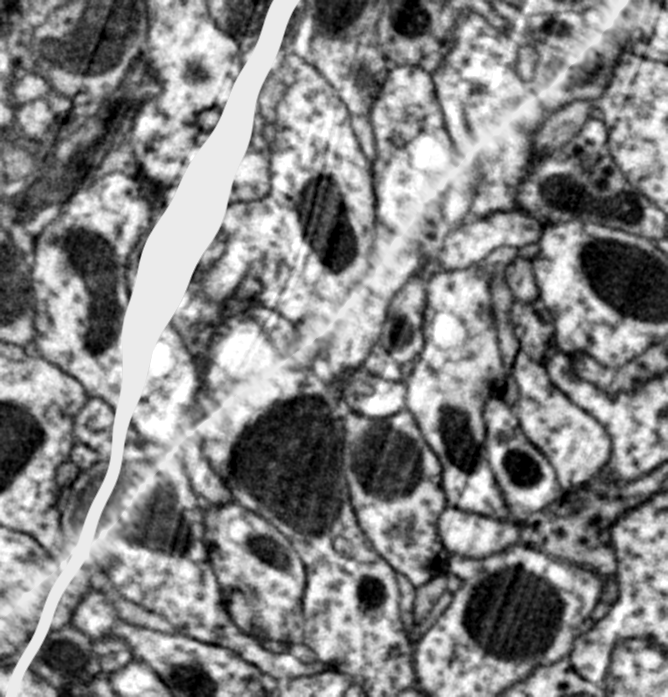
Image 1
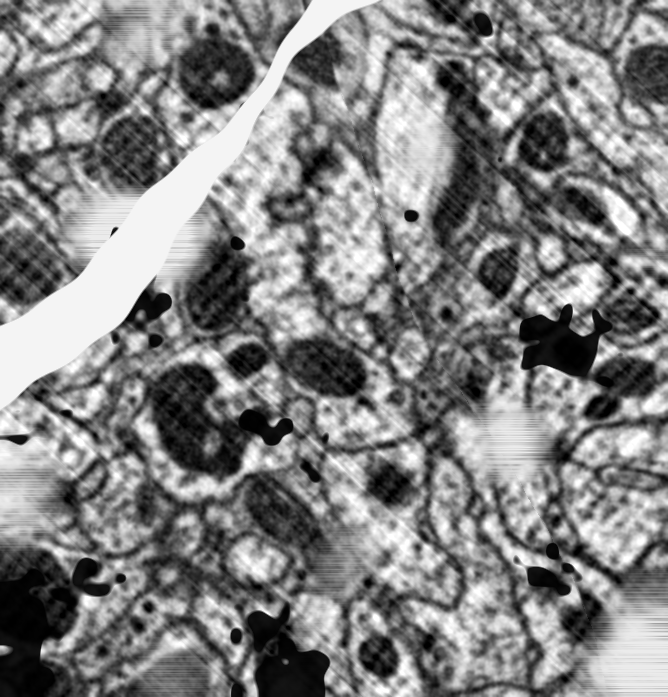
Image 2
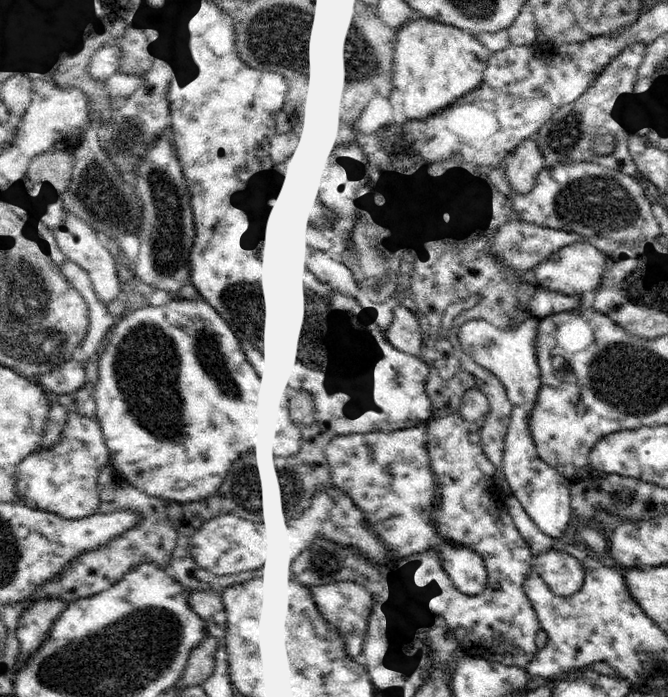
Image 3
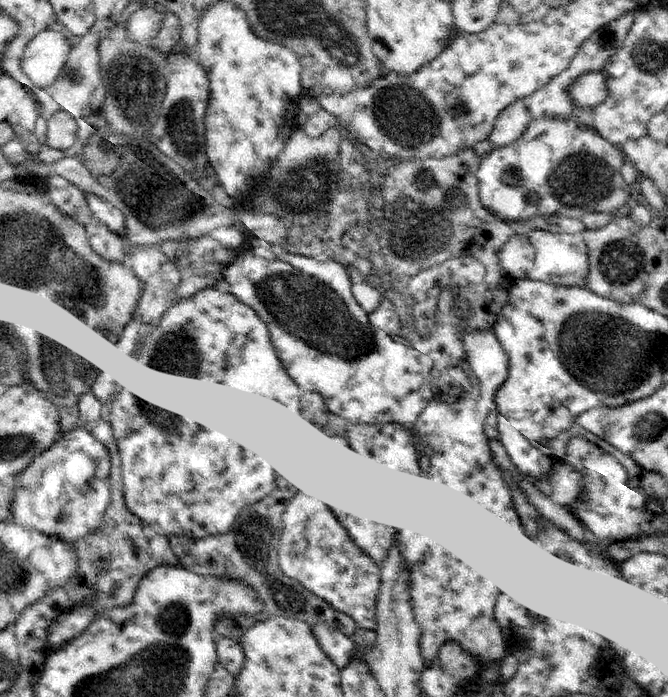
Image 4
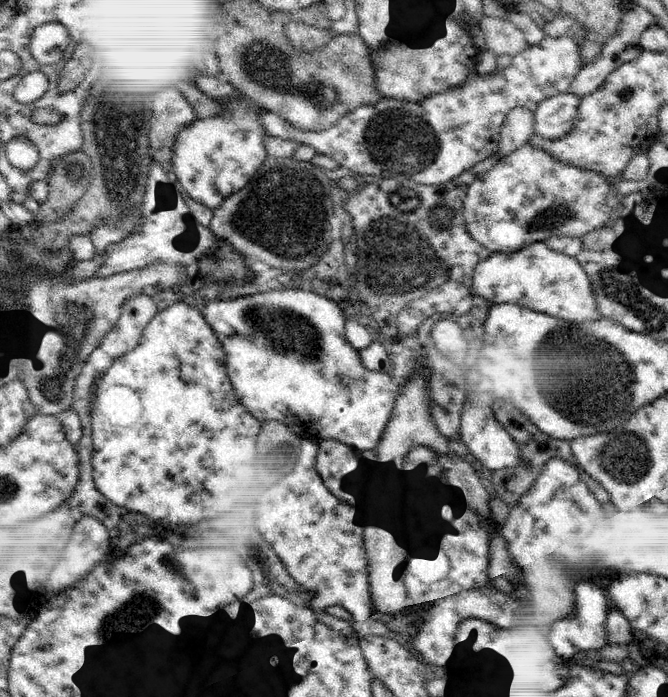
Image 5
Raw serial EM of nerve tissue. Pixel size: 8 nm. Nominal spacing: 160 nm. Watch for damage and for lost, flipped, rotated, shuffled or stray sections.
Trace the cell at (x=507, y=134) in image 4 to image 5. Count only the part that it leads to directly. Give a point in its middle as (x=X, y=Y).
(x=518, y=128)

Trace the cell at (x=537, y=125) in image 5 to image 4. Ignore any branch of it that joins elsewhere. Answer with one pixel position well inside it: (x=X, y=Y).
(x=589, y=90)

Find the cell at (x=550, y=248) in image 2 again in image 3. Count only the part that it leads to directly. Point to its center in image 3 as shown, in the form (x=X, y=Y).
(x=578, y=268)

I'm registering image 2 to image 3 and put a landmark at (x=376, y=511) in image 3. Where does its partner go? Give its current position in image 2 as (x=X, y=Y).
(x=369, y=533)

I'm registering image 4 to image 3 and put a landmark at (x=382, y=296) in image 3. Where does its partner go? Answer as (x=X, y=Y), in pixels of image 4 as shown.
(x=362, y=275)

